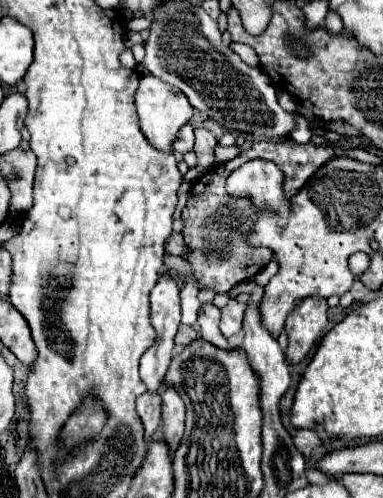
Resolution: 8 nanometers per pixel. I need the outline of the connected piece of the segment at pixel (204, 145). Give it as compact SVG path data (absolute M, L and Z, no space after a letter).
M196 128L196 142L194 142L194 154L196 154L196 166L188 168L188 172L184 174L182 182L194 182L198 180L198 176L204 176L212 166L214 166L214 148L216 148L216 138L204 130L204 128Z

